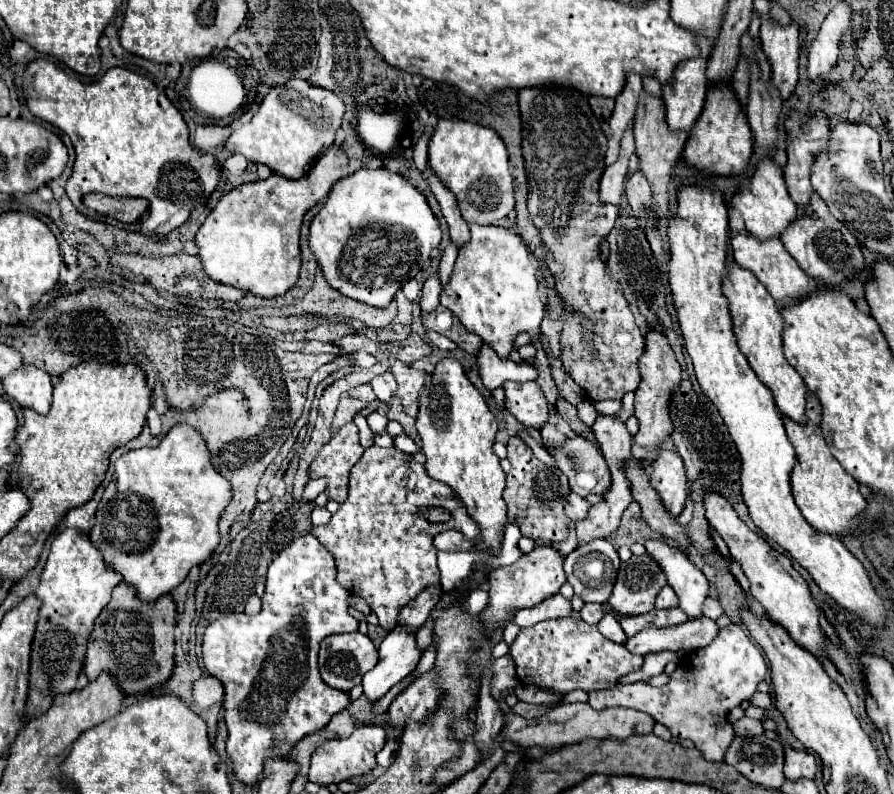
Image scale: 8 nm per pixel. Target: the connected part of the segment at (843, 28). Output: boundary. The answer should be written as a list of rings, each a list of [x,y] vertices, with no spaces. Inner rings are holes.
[[[838,2],[822,22],[818,36],[810,46],[808,52],[810,82],[824,78],[836,66],[844,34],[848,34],[850,30],[852,30],[852,8],[846,2]]]

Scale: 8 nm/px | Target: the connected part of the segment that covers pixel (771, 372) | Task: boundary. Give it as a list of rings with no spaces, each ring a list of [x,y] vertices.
[[[736,264],[728,266],[722,288],[730,302],[730,312],[734,318],[734,332],[738,338],[738,346],[744,352],[744,356],[748,358],[752,370],[756,372],[760,382],[774,394],[778,410],[784,416],[788,416],[790,420],[804,424],[808,420],[806,418],[808,388],[806,388],[804,380],[800,378],[800,374],[786,362],[786,358],[782,354],[784,318],[782,318],[780,308],[776,306],[776,300],[768,294],[764,284],[760,284],[752,272],[748,272]]]

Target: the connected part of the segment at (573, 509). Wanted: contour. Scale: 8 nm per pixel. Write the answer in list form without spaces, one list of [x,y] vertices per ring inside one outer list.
[[[574,492],[568,496],[568,502],[566,502],[566,514],[568,514],[574,522],[586,520],[588,510],[590,510],[590,502],[588,502],[586,498],[580,498],[580,496],[574,494]]]

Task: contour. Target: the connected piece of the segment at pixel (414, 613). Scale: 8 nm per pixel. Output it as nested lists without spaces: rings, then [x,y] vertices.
[[[436,586],[436,590],[424,590],[420,592],[408,606],[404,606],[398,614],[396,626],[406,626],[410,632],[416,632],[430,616],[432,608],[442,596],[442,588]]]

